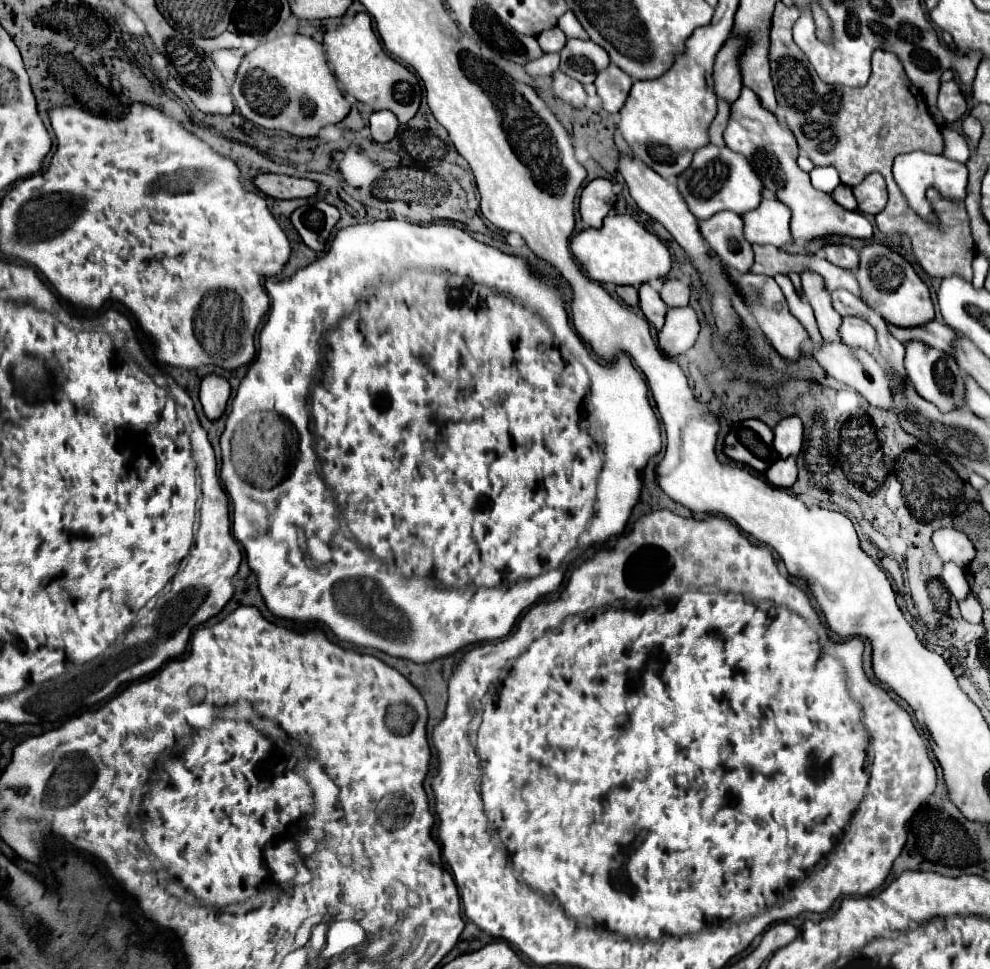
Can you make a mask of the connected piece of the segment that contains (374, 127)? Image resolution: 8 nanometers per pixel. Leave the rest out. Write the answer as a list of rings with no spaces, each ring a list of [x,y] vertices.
[[[377,111],[371,115],[369,119],[369,129],[371,129],[371,137],[377,143],[387,143],[395,137],[397,131],[397,117],[393,117],[393,113],[389,111]]]

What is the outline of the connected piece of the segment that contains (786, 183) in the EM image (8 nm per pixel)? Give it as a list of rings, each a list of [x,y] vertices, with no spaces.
[[[743,87],[739,99],[731,105],[729,125],[723,133],[725,145],[747,157],[759,179],[763,181],[763,187],[767,191],[773,191],[777,199],[791,209],[791,235],[797,245],[805,245],[813,239],[821,237],[853,237],[853,239],[871,239],[873,229],[867,217],[859,211],[847,211],[829,193],[813,189],[809,175],[801,171],[795,163],[797,159],[797,141],[781,121],[761,105],[757,93]]]

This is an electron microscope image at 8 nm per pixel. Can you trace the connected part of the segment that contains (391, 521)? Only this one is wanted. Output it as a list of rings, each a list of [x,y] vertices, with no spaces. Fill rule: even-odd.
[[[383,219],[383,221],[371,221],[371,223],[359,223],[359,225],[351,225],[351,227],[345,227],[345,229],[341,229],[341,231],[337,231],[337,235],[335,235],[335,239],[333,239],[333,241],[331,241],[331,245],[329,245],[329,249],[327,249],[327,251],[325,251],[325,255],[323,255],[323,257],[321,257],[321,259],[317,259],[317,261],[313,261],[313,263],[309,263],[309,265],[307,265],[307,267],[303,267],[303,269],[299,269],[299,271],[297,271],[297,273],[293,273],[293,275],[291,275],[291,277],[289,277],[289,279],[283,279],[283,281],[273,281],[273,279],[267,279],[267,281],[265,281],[265,289],[267,289],[267,293],[269,293],[269,297],[271,297],[271,307],[269,307],[269,313],[267,313],[267,321],[265,321],[265,325],[263,325],[263,329],[261,329],[261,333],[259,333],[259,351],[257,351],[257,359],[255,359],[255,361],[253,361],[253,363],[251,363],[251,367],[249,367],[249,371],[247,371],[247,373],[245,373],[245,377],[243,377],[243,379],[241,379],[241,385],[239,385],[239,389],[237,389],[237,395],[235,395],[235,399],[233,399],[233,403],[231,403],[231,413],[229,413],[229,417],[227,417],[227,423],[225,423],[225,431],[223,431],[223,435],[221,435],[221,451],[223,451],[223,467],[221,467],[221,481],[223,481],[223,485],[225,485],[225,491],[227,491],[227,495],[229,495],[229,499],[231,499],[231,507],[233,507],[233,533],[235,533],[235,539],[237,539],[237,541],[241,541],[241,545],[243,545],[243,549],[245,549],[245,555],[247,555],[247,561],[249,561],[249,567],[251,567],[251,571],[253,571],[253,573],[255,573],[255,575],[257,575],[257,581],[259,581],[259,591],[261,591],[261,595],[263,595],[263,599],[265,599],[265,603],[267,603],[267,607],[269,607],[269,611],[271,611],[271,613],[273,613],[273,615],[275,615],[275,617],[281,617],[281,619],[287,619],[287,621],[295,621],[295,623],[323,623],[323,625],[325,625],[325,627],[329,627],[329,629],[331,629],[331,631],[333,631],[333,635],[335,635],[335,637],[337,637],[337,639],[339,639],[339,641],[343,641],[343,643],[351,643],[351,645],[355,645],[355,647],[369,647],[369,649],[377,649],[377,651],[383,651],[383,653],[387,653],[387,655],[391,655],[391,657],[401,657],[401,659],[409,659],[409,661],[413,661],[413,663],[431,663],[431,661],[437,661],[437,659],[443,659],[443,657],[449,657],[449,655],[453,655],[453,653],[457,653],[457,651],[461,651],[461,649],[463,649],[463,647],[467,647],[467,645],[473,645],[473,643],[481,643],[481,641],[491,641],[491,639],[495,639],[495,637],[497,637],[497,639],[501,639],[501,637],[507,637],[507,635],[509,635],[509,633],[511,633],[511,629],[513,629],[513,625],[515,625],[515,621],[517,621],[517,617],[519,617],[519,615],[521,615],[521,613],[523,613],[523,611],[525,611],[525,609],[527,609],[527,607],[531,607],[531,605],[535,605],[535,603],[539,603],[539,601],[543,601],[543,599],[545,599],[545,597],[547,597],[547,595],[553,595],[553,593],[557,593],[557,591],[559,591],[559,587],[561,587],[561,583],[563,583],[563,579],[565,579],[565,573],[567,573],[567,565],[563,565],[563,567],[561,567],[561,563],[563,563],[563,559],[565,559],[565,557],[567,557],[567,555],[569,555],[569,551],[573,551],[573,549],[575,549],[575,547],[577,547],[577,539],[579,539],[579,535],[581,535],[581,533],[583,533],[583,531],[585,531],[585,529],[587,529],[587,525],[589,525],[589,521],[591,521],[591,519],[593,519],[593,521],[591,521],[591,525],[589,525],[589,529],[587,529],[587,531],[585,531],[585,533],[583,533],[583,535],[581,535],[581,541],[583,541],[583,551],[585,551],[585,549],[589,549],[589,547],[595,547],[595,545],[603,545],[603,543],[609,543],[609,541],[611,541],[611,539],[613,539],[613,537],[617,537],[617,535],[621,535],[621,533],[623,533],[623,531],[625,531],[625,527],[627,527],[627,523],[629,523],[629,517],[631,517],[631,513],[633,513],[633,507],[635,507],[635,505],[637,505],[637,501],[639,501],[639,497],[641,497],[641,487],[643,487],[643,481],[641,481],[641,473],[643,473],[643,469],[645,469],[645,465],[647,465],[647,461],[649,461],[649,459],[651,459],[651,457],[655,457],[655,455],[657,455],[657,453],[659,453],[659,451],[661,451],[661,429],[659,429],[659,421],[657,421],[657,419],[655,419],[655,413],[653,413],[653,407],[651,407],[651,405],[649,405],[649,397],[647,397],[647,385],[645,385],[645,381],[643,381],[643,377],[641,377],[641,373],[639,373],[639,371],[637,371],[637,369],[635,369],[635,367],[633,367],[633,365],[631,365],[631,361],[629,361],[629,357],[627,357],[627,355],[625,355],[625,353],[619,353],[619,355],[617,355],[617,357],[615,357],[615,359],[613,359],[613,363],[609,363],[609,361],[601,361],[601,359],[597,359],[597,357],[591,357],[591,351],[589,351],[589,349],[587,349],[587,347],[585,347],[585,343],[583,343],[583,341],[581,341],[581,339],[579,339],[579,337],[577,337],[577,333],[575,333],[575,331],[573,331],[573,329],[571,329],[571,325],[569,325],[569,317],[567,317],[567,311],[565,311],[565,295],[563,295],[563,291],[561,291],[561,287],[559,287],[559,285],[557,285],[557,279],[545,279],[545,277],[543,277],[543,275],[537,275],[537,273],[533,273],[533,271],[531,271],[531,269],[529,269],[529,261],[527,261],[527,259],[523,259],[523,257],[515,257],[515,255],[505,255],[505,253],[503,253],[503,257],[501,257],[501,253],[503,253],[503,251],[499,251],[499,249],[495,249],[495,247],[491,247],[491,245],[485,245],[485,243],[479,243],[479,241],[475,241],[475,239],[473,239],[473,237],[471,237],[471,235],[467,235],[467,233],[465,233],[465,231],[463,231],[463,229],[462,229],[462,228],[461,228],[461,227],[459,227],[459,226],[457,226],[457,225],[454,225],[454,224],[452,224],[452,223],[445,223],[445,222],[441,222],[441,223],[439,223],[439,222],[431,222],[431,223],[428,223],[428,224],[425,224],[425,225],[423,225],[423,224],[417,224],[417,223],[412,223],[412,222],[409,222],[409,221],[399,221],[399,219]],[[407,269],[447,269],[447,271],[451,271],[451,273],[447,273],[447,271],[407,271]],[[381,277],[383,277],[383,279],[393,279],[393,277],[397,277],[397,279],[393,279],[393,281],[385,281],[385,283],[383,283],[383,285],[381,285],[381,287],[379,287],[379,289],[377,289],[377,291],[375,291],[375,285],[373,285],[373,283],[377,283],[377,285],[379,285],[379,281],[381,281]],[[317,363],[319,363],[319,366],[320,366],[320,369],[319,369],[319,370],[317,370],[317,371],[315,371],[315,372],[314,372],[314,375],[313,375],[313,378],[314,378],[314,379],[313,379],[313,382],[312,382],[312,384],[311,384],[311,385],[310,385],[310,415],[307,415],[307,407],[305,407],[305,395],[307,395],[307,391],[309,391],[309,381],[311,381],[311,371],[313,371],[313,369],[315,369],[315,367],[317,367]],[[255,411],[275,411],[275,413],[279,413],[279,419],[283,419],[283,425],[287,425],[287,433],[289,433],[289,435],[291,435],[291,433],[293,433],[293,435],[291,435],[291,437],[289,437],[289,435],[285,435],[285,437],[287,437],[287,439],[289,439],[289,449],[287,449],[287,441],[285,441],[285,453],[287,453],[287,473],[285,473],[285,475],[289,475],[289,467],[293,467],[293,463],[291,463],[291,459],[297,459],[297,455],[300,455],[300,463],[299,463],[299,458],[298,458],[298,461],[297,461],[297,462],[296,462],[296,464],[295,464],[295,466],[294,466],[294,468],[293,468],[293,470],[292,470],[292,471],[291,471],[291,473],[290,473],[290,475],[289,475],[289,477],[287,477],[287,478],[286,478],[286,479],[285,479],[285,480],[283,480],[283,479],[281,479],[281,481],[283,481],[283,483],[281,483],[281,485],[277,485],[277,487],[273,487],[273,489],[269,489],[269,491],[265,491],[265,489],[257,489],[257,487],[253,487],[253,485],[249,485],[249,483],[245,483],[245,481],[243,481],[243,479],[241,479],[241,477],[239,477],[239,475],[237,475],[237,473],[235,473],[235,469],[233,469],[233,463],[231,463],[231,453],[229,453],[229,439],[231,439],[231,435],[233,435],[233,431],[235,431],[235,427],[237,427],[237,423],[241,423],[241,421],[243,421],[243,419],[245,419],[245,417],[247,417],[247,415],[251,415],[251,413],[255,413]],[[279,495],[297,495],[297,505],[307,505],[307,511],[309,511],[309,513],[307,513],[307,519],[301,519],[301,521],[307,521],[307,523],[303,523],[303,525],[305,525],[305,527],[303,527],[303,530],[304,530],[304,533],[305,533],[305,538],[306,538],[306,545],[307,545],[307,546],[306,546],[306,551],[301,551],[301,547],[299,547],[299,543],[297,543],[297,523],[293,523],[293,521],[289,521],[289,519],[291,519],[291,515],[289,515],[289,517],[287,517],[287,515],[285,515],[285,517],[279,517],[279,515],[277,515],[277,513],[275,513],[275,509],[277,509],[277,505],[279,505],[279,503],[277,503],[277,501],[279,501]]]

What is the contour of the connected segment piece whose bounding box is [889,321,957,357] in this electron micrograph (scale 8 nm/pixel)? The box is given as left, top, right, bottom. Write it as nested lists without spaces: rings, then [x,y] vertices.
[[[929,321],[921,329],[893,329],[893,325],[889,325],[889,331],[903,345],[907,345],[909,341],[921,341],[921,343],[935,347],[953,357],[953,345],[957,341],[957,333],[953,329],[949,329],[949,325],[945,325],[945,323]]]

